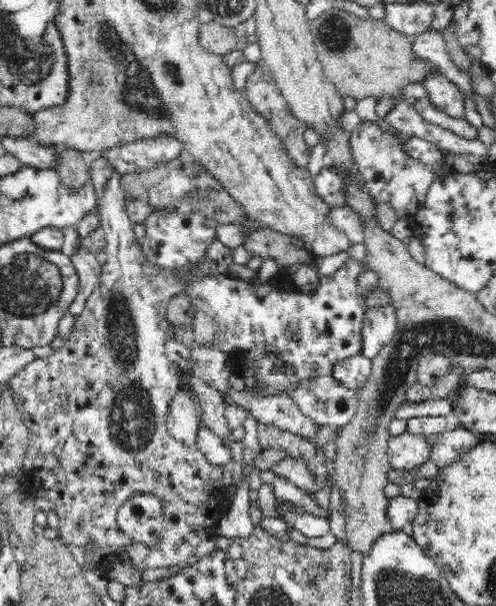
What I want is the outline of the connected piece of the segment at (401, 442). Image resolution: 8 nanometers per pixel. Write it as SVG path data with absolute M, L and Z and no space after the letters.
M409 432L392 437L388 447L390 465L399 470L412 472L417 465L431 457L431 446L423 434Z

